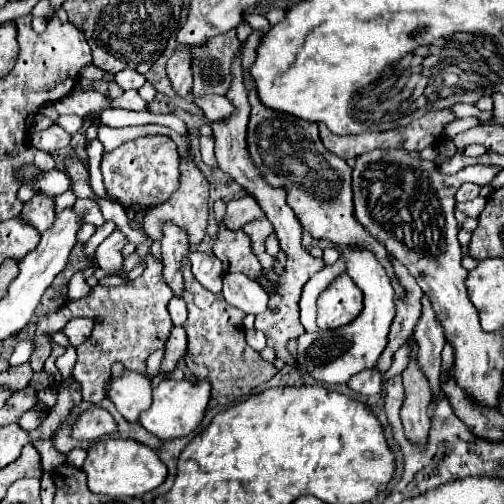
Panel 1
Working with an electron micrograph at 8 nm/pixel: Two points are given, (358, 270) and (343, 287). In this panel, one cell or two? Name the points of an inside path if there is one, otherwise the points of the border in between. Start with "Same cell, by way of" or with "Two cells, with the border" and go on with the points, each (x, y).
Two cells, with the border (319, 331), (342, 328), (353, 322), (362, 312), (363, 293), (346, 273)

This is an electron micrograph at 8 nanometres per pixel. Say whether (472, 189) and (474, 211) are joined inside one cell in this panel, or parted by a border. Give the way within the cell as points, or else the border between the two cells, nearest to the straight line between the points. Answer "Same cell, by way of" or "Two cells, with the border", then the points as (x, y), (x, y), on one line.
Two cells, with the border (456, 203), (471, 201), (472, 199), (479, 197)

